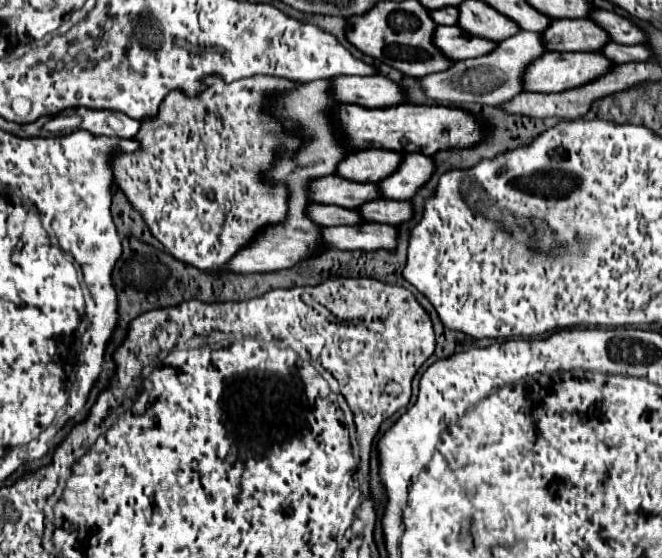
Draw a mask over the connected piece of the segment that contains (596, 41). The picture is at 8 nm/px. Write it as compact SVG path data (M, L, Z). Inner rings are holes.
M557 18L541 32L543 46L557 52L597 52L607 40L605 30L587 18Z

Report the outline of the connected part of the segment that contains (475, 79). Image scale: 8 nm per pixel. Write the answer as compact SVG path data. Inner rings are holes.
M521 32L515 34L513 38L507 38L503 42L497 44L495 50L491 50L489 54L477 56L477 58L469 58L469 60L459 60L455 62L449 70L443 72L435 72L435 74L425 74L419 78L421 90L423 94L439 104L501 104L509 98L513 98L513 94L523 92L521 90L521 74L525 70L525 66L541 56L545 52L545 48L539 42L539 34L533 32Z

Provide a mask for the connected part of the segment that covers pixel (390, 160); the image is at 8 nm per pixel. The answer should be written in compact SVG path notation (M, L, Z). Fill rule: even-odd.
M361 150L349 154L337 164L337 176L351 182L379 182L387 178L401 160L399 152L391 150Z

